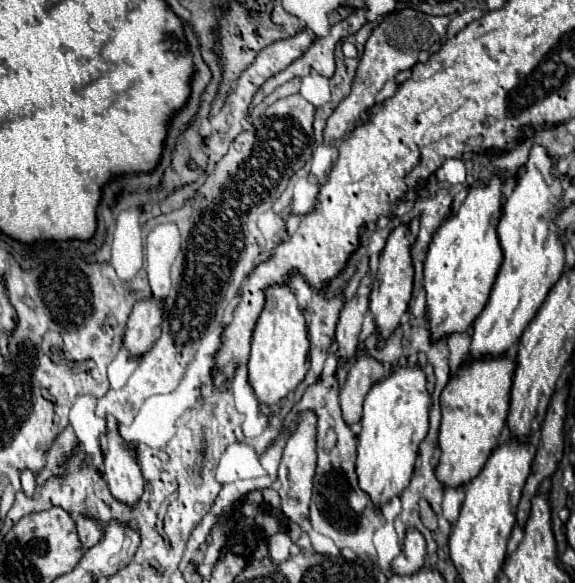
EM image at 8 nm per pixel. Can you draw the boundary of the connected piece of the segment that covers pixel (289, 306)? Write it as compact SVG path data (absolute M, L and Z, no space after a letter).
M287 285L269 287L265 309L251 337L251 355L247 363L249 385L253 389L255 399L259 401L259 409L263 415L269 417L273 413L273 405L285 399L303 381L309 369L307 351L309 351L309 341L305 331L305 319L303 313L297 309L295 295Z

